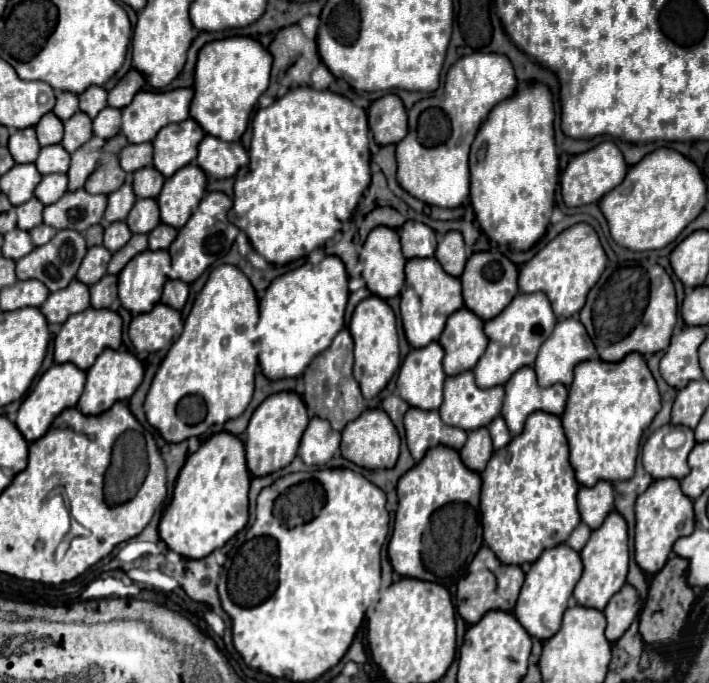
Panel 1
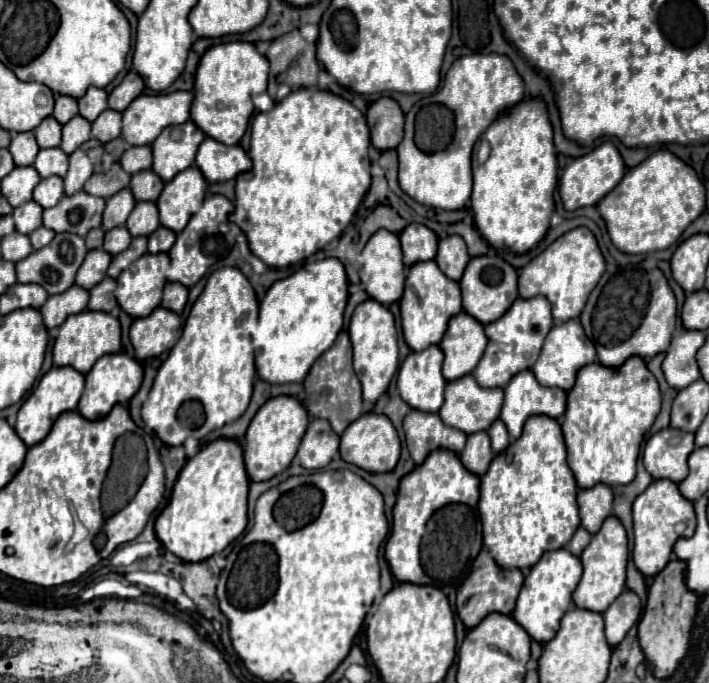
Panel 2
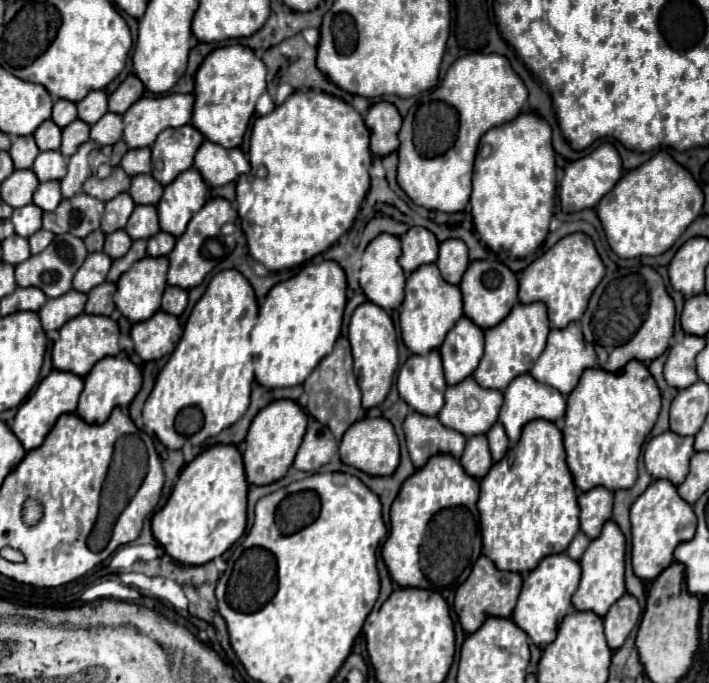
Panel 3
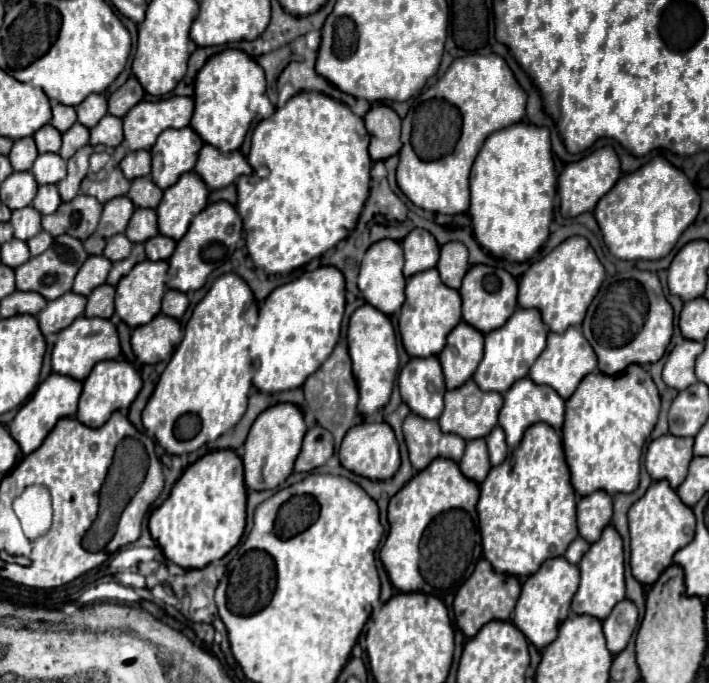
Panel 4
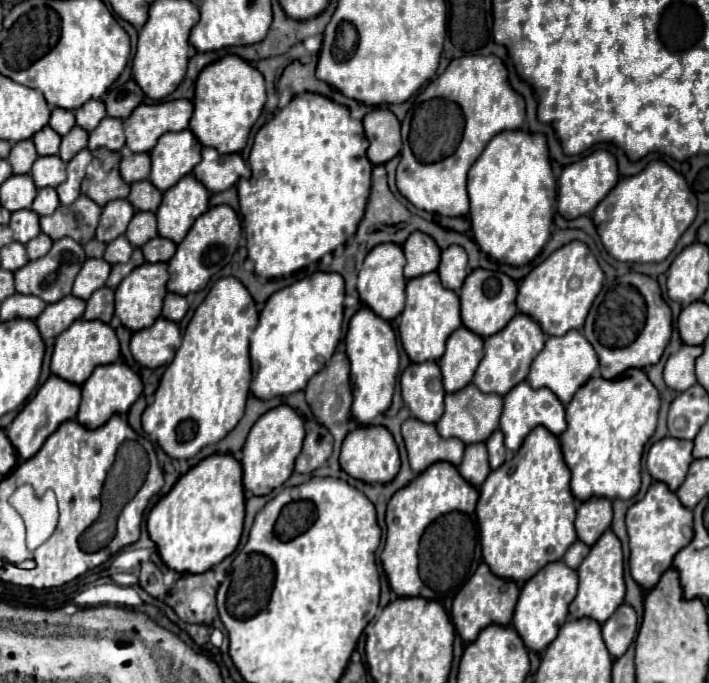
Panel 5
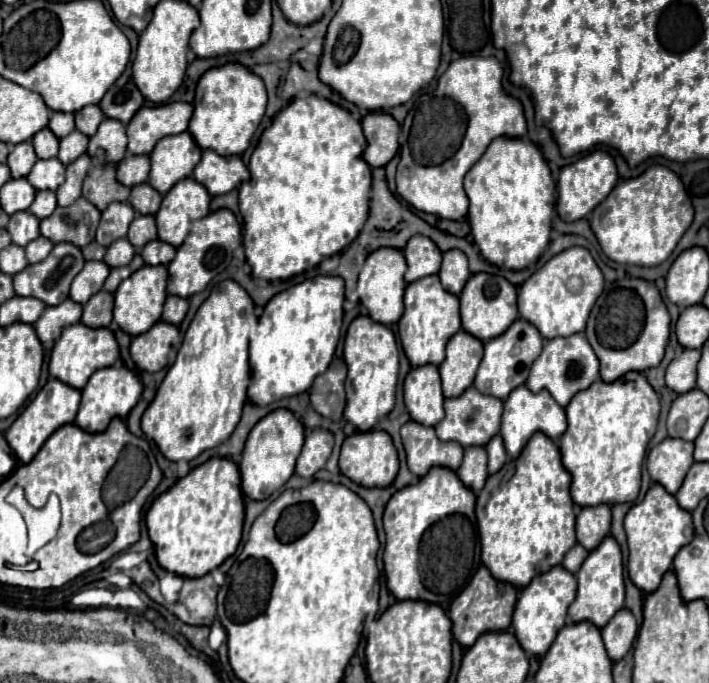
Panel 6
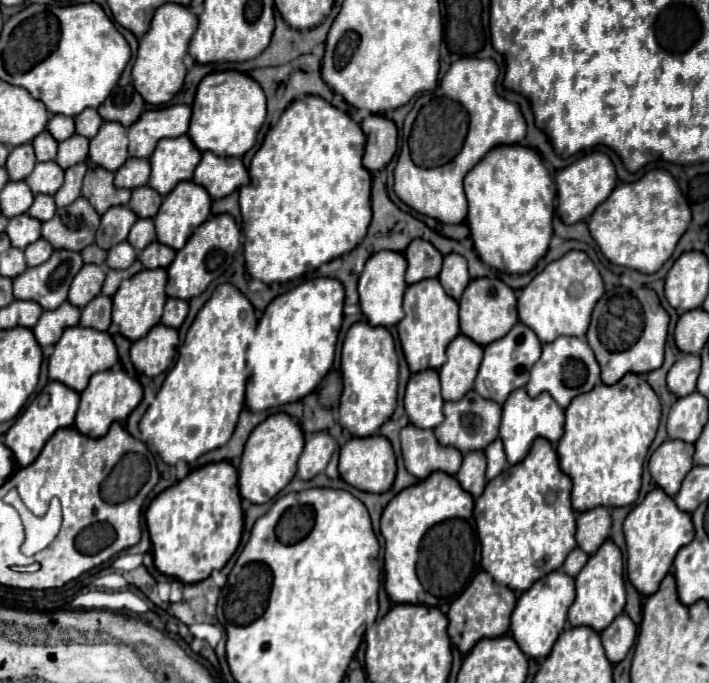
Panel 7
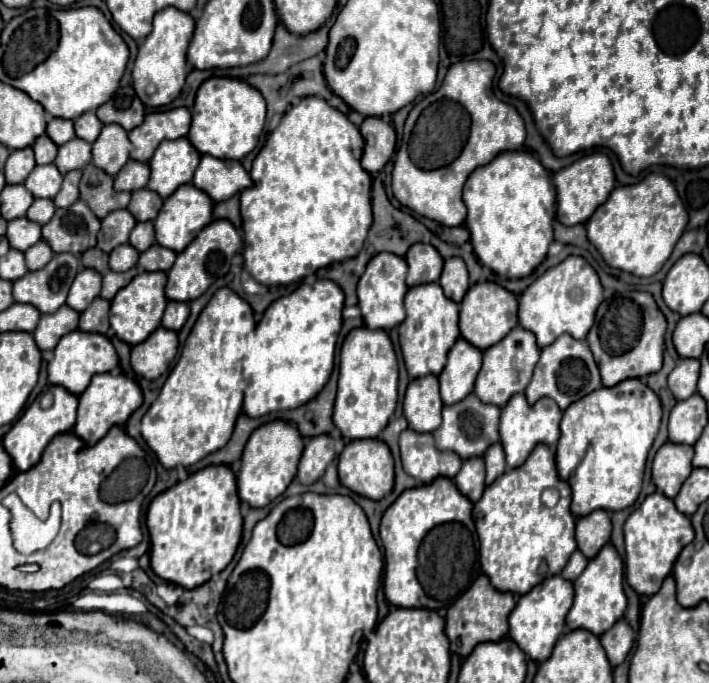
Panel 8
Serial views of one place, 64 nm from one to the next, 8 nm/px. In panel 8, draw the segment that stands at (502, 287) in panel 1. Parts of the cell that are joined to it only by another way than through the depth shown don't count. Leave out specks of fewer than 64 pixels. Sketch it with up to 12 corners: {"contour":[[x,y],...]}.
{"contour":[[494,282],[460,302],[460,334],[488,350],[518,324],[518,302]]}

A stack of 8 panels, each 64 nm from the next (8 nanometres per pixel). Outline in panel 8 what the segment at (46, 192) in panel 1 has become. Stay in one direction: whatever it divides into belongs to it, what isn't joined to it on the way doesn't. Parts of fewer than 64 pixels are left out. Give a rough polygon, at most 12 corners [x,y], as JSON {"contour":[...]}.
{"contour":[[36,198],[26,218],[46,224],[54,216],[52,200]]}

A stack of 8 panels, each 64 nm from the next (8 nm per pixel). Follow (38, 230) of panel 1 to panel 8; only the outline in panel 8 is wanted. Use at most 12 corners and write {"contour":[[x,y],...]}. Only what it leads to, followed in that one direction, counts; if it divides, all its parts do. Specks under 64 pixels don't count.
{"contour":[[44,240],[24,252],[28,270],[42,270],[54,256]]}

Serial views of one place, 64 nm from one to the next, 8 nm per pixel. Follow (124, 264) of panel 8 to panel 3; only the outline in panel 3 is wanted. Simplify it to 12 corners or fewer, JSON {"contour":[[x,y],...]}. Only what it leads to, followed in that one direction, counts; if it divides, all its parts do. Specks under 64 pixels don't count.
{"contour":[[124,230],[106,236],[104,254],[122,258],[132,246]]}

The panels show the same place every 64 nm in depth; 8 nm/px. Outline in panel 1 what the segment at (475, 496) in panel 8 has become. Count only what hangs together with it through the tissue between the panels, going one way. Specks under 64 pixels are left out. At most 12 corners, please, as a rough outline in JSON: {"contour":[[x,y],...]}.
{"contour":[[486,428],[468,432],[460,458],[484,472],[494,446]]}

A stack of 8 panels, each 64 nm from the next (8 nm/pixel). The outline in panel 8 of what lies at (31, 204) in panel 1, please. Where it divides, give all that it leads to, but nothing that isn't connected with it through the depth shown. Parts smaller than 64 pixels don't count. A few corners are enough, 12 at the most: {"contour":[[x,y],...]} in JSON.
{"contour":[[28,218],[8,222],[14,250],[28,250],[40,240],[40,224]]}

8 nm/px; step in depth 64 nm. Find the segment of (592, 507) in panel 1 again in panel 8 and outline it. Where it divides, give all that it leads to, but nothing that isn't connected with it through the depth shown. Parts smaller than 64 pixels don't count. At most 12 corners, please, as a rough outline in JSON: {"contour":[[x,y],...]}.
{"contour":[[596,510],[576,522],[578,550],[594,558],[610,542],[608,512]]}

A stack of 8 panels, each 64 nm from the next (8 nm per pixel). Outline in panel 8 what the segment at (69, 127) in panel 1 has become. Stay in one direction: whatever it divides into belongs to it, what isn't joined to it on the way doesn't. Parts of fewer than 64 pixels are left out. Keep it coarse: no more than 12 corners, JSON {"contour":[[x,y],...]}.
{"contour":[[74,138],[58,148],[56,168],[66,174],[92,160],[92,146]]}

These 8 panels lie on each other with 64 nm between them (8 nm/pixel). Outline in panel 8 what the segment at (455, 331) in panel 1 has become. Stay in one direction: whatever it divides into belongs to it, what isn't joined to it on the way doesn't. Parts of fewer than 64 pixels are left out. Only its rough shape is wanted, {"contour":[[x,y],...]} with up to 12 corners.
{"contour":[[460,338],[440,380],[446,406],[466,398],[482,352]]}

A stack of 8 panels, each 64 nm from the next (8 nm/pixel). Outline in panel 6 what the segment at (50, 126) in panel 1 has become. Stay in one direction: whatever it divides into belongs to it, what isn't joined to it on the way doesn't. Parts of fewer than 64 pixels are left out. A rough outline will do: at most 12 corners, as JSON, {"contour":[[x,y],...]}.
{"contour":[[50,128],[34,138],[38,158],[58,156],[58,138]]}

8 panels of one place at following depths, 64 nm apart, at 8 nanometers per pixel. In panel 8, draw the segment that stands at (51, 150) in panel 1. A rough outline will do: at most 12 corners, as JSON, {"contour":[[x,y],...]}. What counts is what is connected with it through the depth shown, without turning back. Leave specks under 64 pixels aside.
{"contour":[[54,164],[36,166],[24,186],[52,200],[62,186]]}

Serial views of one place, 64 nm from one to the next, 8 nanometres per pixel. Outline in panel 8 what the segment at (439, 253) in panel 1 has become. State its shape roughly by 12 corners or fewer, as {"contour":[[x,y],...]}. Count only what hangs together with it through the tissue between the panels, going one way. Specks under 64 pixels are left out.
{"contour":[[462,258],[444,262],[438,284],[444,294],[462,302],[470,288]]}

